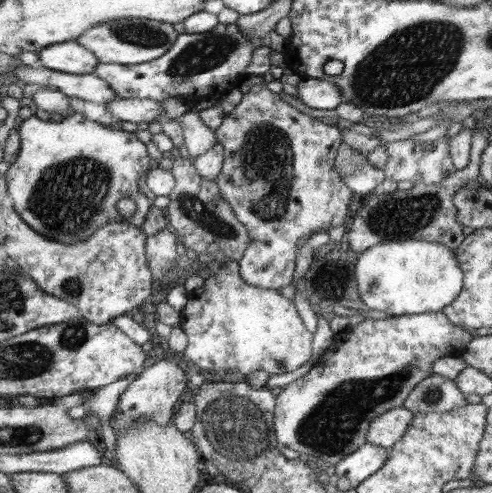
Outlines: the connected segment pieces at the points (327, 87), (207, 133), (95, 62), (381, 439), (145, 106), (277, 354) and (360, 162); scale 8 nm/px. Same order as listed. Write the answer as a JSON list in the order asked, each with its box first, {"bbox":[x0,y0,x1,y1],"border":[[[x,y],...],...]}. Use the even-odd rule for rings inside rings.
[{"bbox":[298,78,344,110],"border":[[[302,78],[298,84],[298,99],[310,108],[332,110],[344,103],[342,91],[334,85],[316,78]]]},{"bbox":[158,109,217,159],"border":[[[197,109],[188,110],[180,118],[161,119],[158,122],[172,122],[176,119],[183,130],[183,153],[194,159],[206,154],[217,142],[215,131],[205,126]]]},{"bbox":[37,41,99,74],"border":[[[78,41],[50,45],[37,53],[39,65],[68,74],[92,74],[99,65],[99,58]]]},{"bbox":[366,404,413,450],"border":[[[404,404],[390,409],[388,413],[382,414],[372,422],[369,432],[366,434],[366,441],[370,445],[382,447],[386,450],[392,449],[392,446],[408,430],[409,422],[413,416],[413,412],[410,412]]]},{"bbox":[106,97,166,124],"border":[[[118,97],[114,102],[106,104],[106,108],[107,111],[112,114],[116,123],[122,121],[136,122],[137,124],[141,122],[151,123],[152,120],[160,114],[162,107],[161,103],[164,106],[166,102],[158,102],[151,99],[124,99]]]},{"bbox":[179,259,312,378],"border":[[[229,259],[218,272],[206,273],[200,290],[190,293],[179,325],[188,339],[184,360],[204,370],[222,370],[238,378],[255,370],[284,374],[298,370],[312,358],[312,333],[304,328],[294,304],[276,290],[250,286],[241,277],[237,261]]]},{"bbox":[337,143,387,197],"border":[[[342,143],[337,153],[337,169],[350,190],[363,197],[372,194],[376,186],[387,178],[383,170],[374,168],[366,156],[346,143]]]}]

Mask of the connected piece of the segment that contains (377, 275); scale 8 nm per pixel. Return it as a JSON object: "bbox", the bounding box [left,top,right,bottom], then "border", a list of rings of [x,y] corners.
{"bbox":[356,240,464,317],"border":[[[424,240],[388,241],[376,244],[358,254],[356,262],[356,284],[362,302],[370,310],[386,312],[390,317],[441,312],[452,305],[464,288],[464,271],[461,269],[454,250],[443,244]]]}

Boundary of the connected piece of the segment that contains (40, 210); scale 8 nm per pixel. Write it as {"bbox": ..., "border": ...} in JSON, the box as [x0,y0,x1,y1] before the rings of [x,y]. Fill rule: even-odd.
{"bbox":[6,112,152,244],"border":[[[72,112],[67,117],[64,117],[62,121],[53,121],[52,119],[44,121],[36,115],[32,115],[30,118],[23,120],[20,125],[20,135],[21,135],[21,149],[19,152],[19,157],[17,161],[12,165],[12,168],[8,171],[6,175],[6,181],[8,182],[8,191],[13,197],[13,202],[15,209],[22,215],[22,220],[29,223],[30,226],[34,226],[34,230],[38,230],[40,234],[46,234],[46,238],[54,238],[62,244],[74,244],[82,240],[89,240],[92,235],[94,235],[96,230],[99,230],[101,226],[109,224],[109,222],[129,222],[132,226],[141,226],[145,224],[146,217],[148,216],[150,206],[152,206],[152,200],[144,196],[144,193],[140,194],[138,192],[138,176],[142,174],[147,174],[148,164],[150,164],[151,156],[146,154],[146,145],[144,142],[140,142],[136,138],[136,133],[134,132],[124,132],[124,130],[114,130],[114,128],[108,128],[107,125],[103,125],[96,121],[90,121],[86,119],[83,113]],[[122,198],[131,198],[137,206],[137,211],[130,217],[124,218],[116,210],[116,203]]]}

